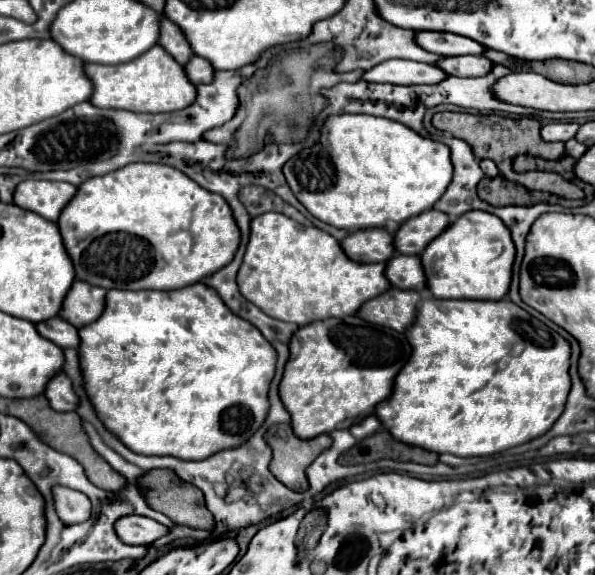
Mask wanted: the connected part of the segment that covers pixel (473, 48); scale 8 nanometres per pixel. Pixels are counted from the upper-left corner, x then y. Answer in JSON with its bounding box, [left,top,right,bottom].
[416,31,486,57]

